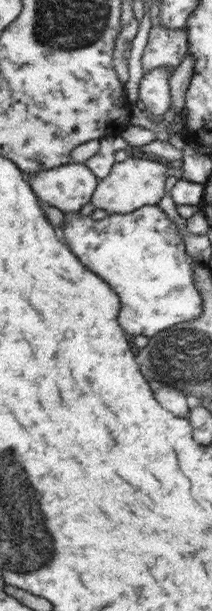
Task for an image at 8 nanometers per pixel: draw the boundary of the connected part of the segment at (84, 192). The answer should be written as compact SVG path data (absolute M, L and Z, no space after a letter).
M64 164L27 176L44 205L64 213L79 212L96 190L96 174L84 164Z

